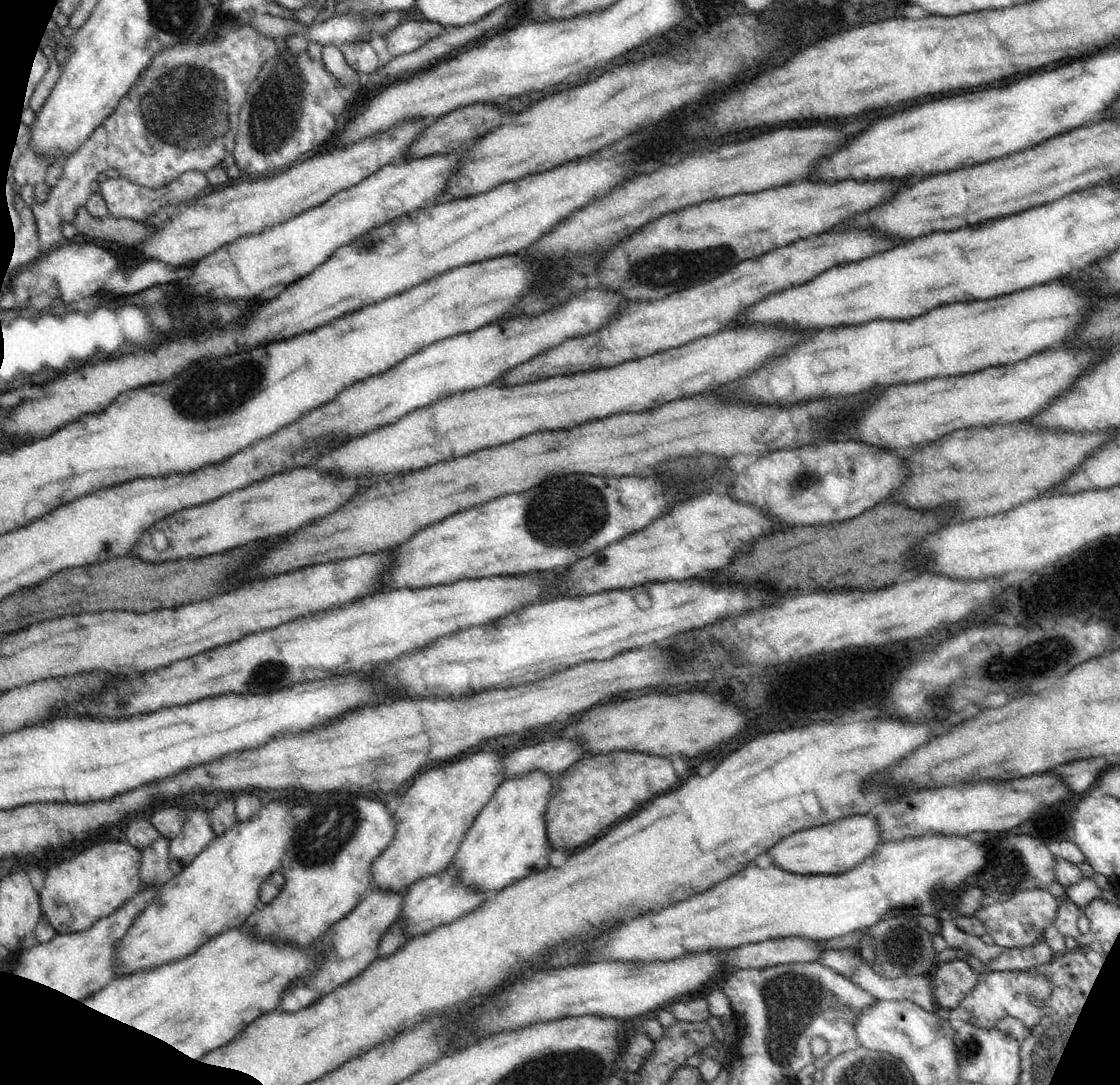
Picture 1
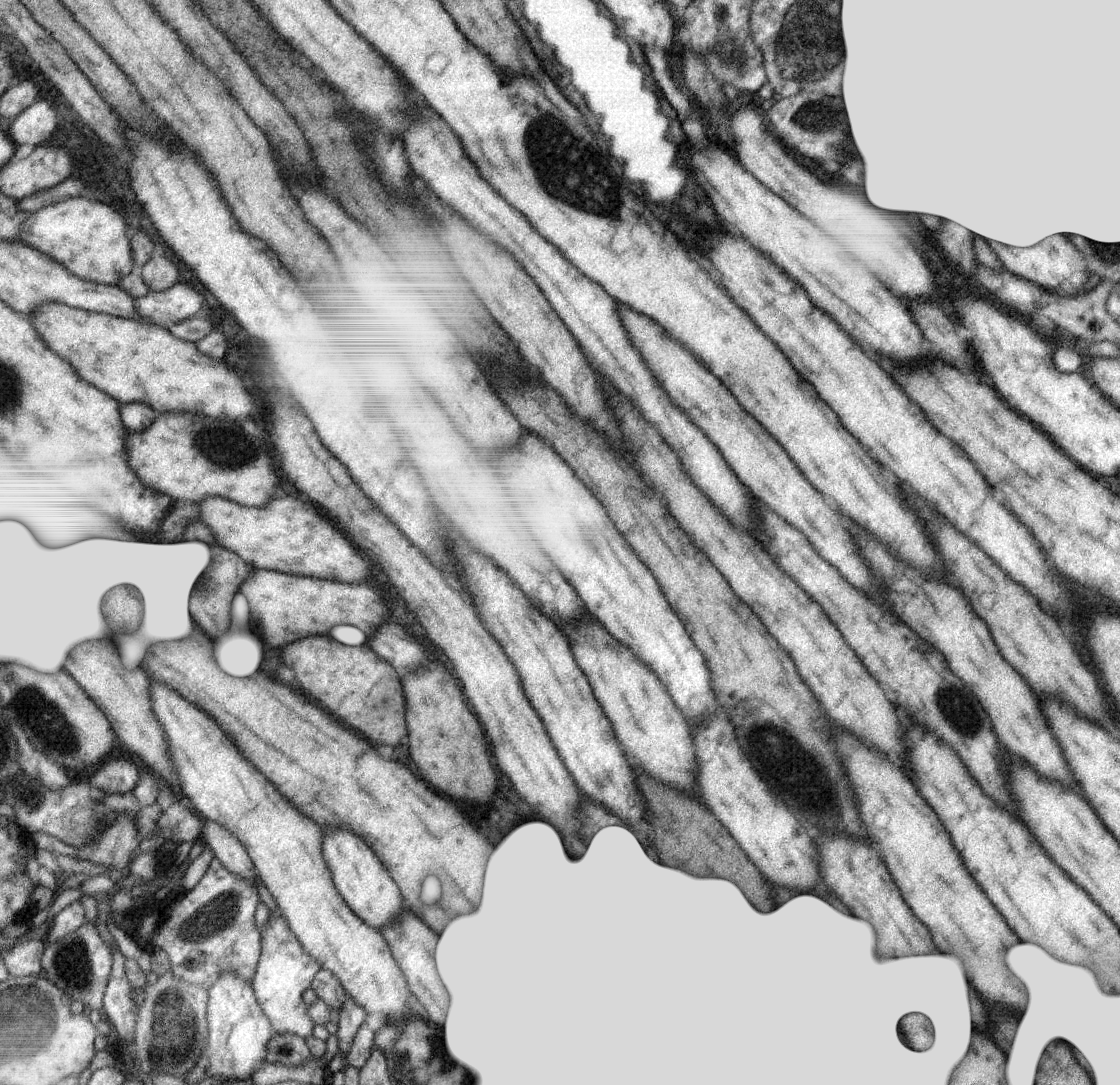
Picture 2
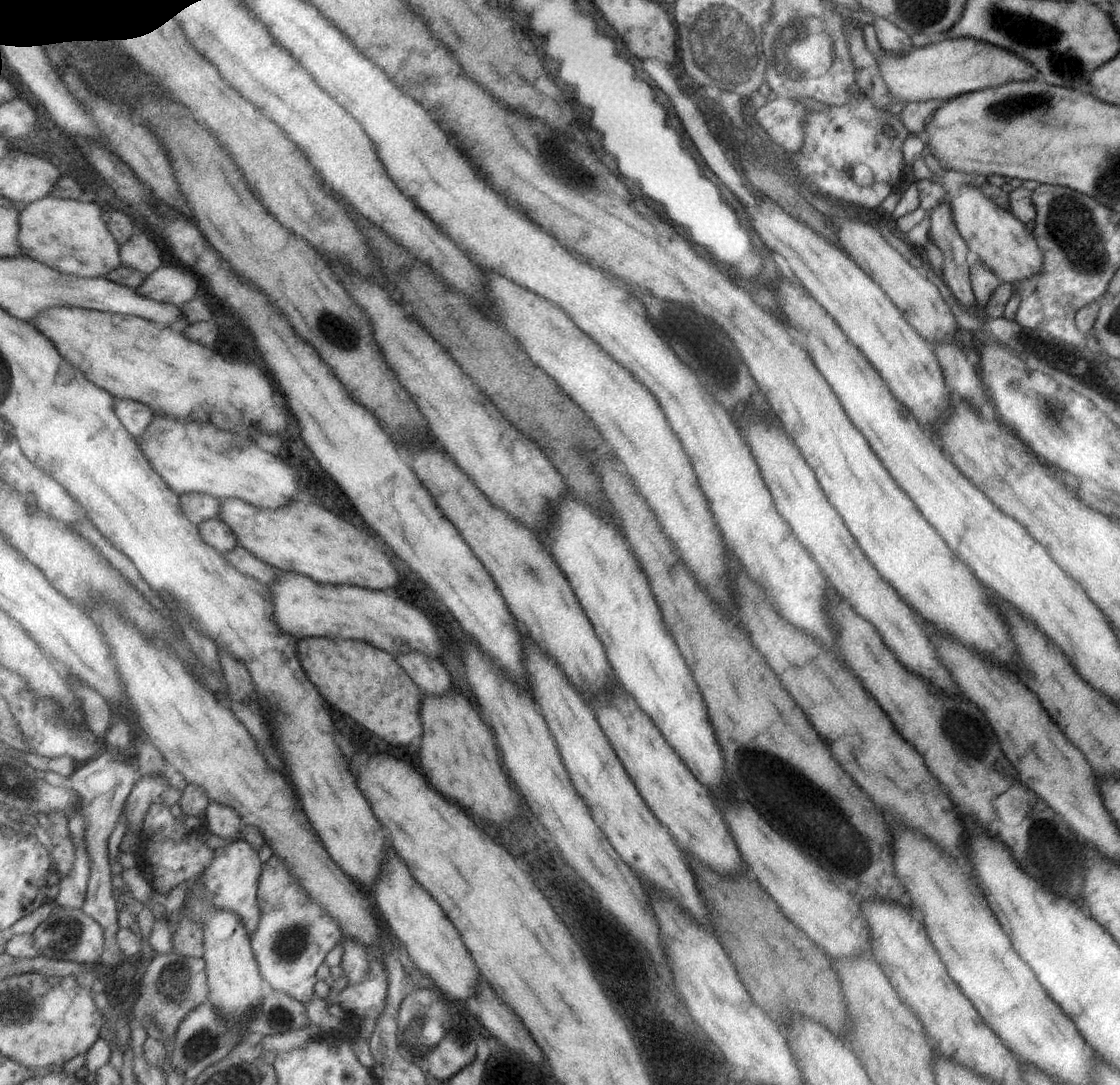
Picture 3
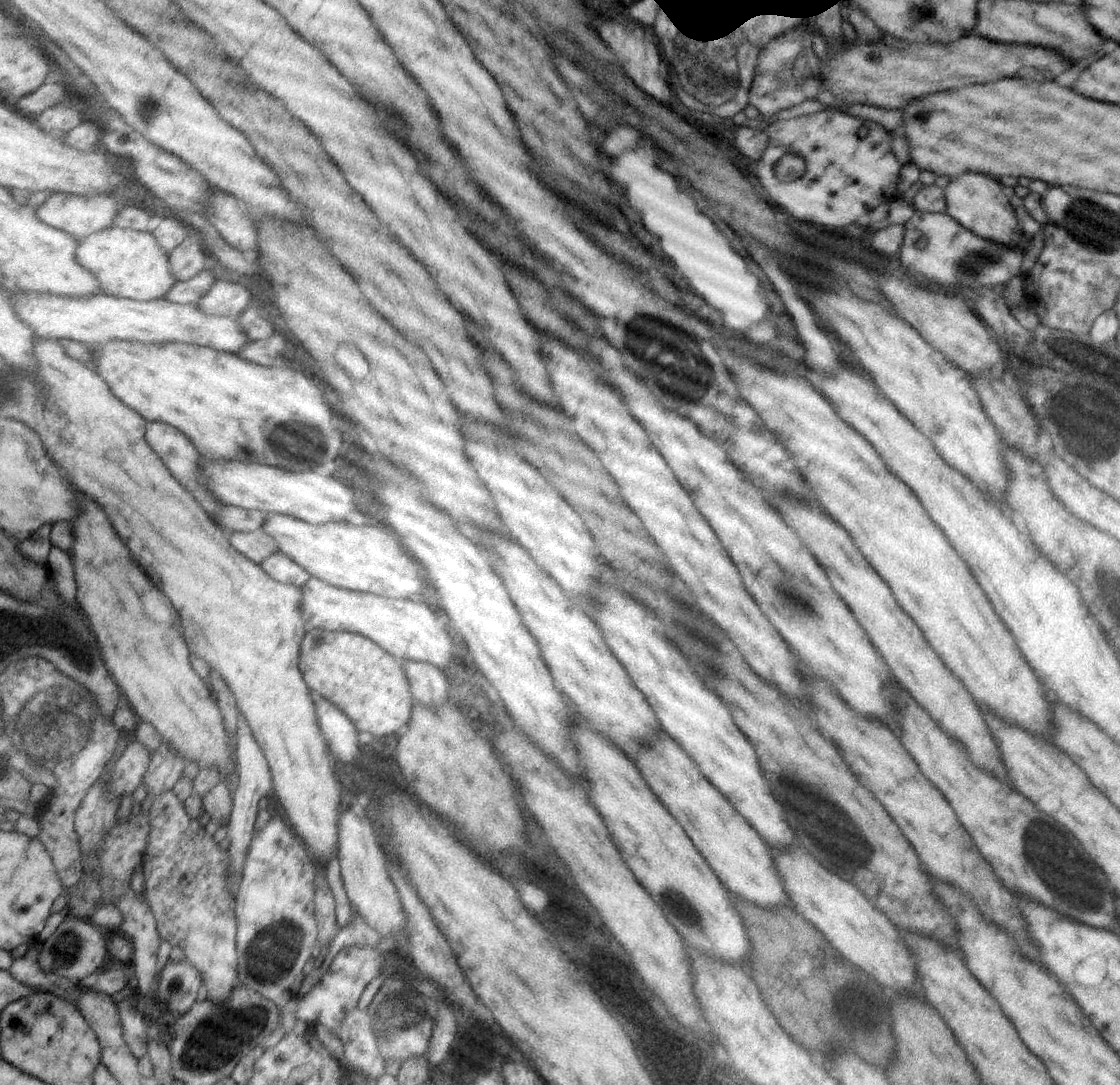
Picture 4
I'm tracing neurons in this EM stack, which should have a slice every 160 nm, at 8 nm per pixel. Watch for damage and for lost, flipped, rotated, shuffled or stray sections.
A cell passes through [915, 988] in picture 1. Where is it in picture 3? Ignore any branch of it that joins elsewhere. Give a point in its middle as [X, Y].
[294, 934]

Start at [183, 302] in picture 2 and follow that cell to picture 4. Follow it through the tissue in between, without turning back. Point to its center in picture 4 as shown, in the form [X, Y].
[229, 298]

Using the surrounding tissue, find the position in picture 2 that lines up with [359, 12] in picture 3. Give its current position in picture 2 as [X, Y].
[382, 11]

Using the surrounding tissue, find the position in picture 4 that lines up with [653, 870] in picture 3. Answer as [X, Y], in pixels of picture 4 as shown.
[647, 855]

